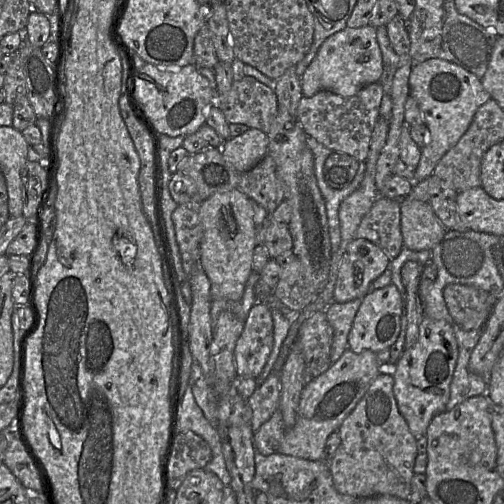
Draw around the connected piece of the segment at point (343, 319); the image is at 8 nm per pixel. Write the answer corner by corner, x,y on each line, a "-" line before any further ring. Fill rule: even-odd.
362,298
344,303
333,301
326,309
328,322
333,328
333,340
330,351
332,364
338,361
348,348
348,336
362,301

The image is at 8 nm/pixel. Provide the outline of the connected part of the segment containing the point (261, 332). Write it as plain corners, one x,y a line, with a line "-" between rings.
256,302
249,311
234,349
236,375
256,379
273,348
274,323
267,304

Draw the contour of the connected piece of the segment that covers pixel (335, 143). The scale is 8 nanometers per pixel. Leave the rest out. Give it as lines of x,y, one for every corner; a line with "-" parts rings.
379,82
364,87
352,97
342,97
328,90
321,90
311,97
301,98
297,109
297,120
306,136
315,138
333,151
346,153
359,162
365,162
372,133
380,117
379,108
383,94

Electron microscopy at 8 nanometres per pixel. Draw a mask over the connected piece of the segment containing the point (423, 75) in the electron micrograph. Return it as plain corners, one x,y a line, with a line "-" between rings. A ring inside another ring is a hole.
432,58
412,67
409,76
410,95
416,100
429,131
426,145
415,170
414,181
422,182
433,175
440,159
454,147
468,130
478,108
491,99
481,79
447,60

